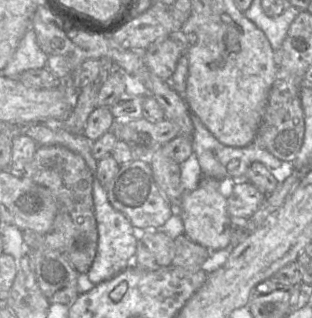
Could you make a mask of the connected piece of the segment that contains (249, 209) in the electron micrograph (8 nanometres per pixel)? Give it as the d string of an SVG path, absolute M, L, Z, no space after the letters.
M251 182L235 184L227 198L227 211L232 220L246 220L258 209L266 195Z

